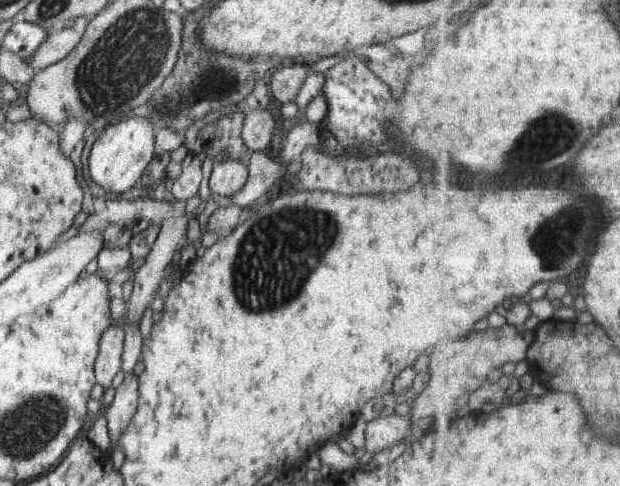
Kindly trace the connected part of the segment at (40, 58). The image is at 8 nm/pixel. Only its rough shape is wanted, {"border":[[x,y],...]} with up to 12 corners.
{"border":[[93,16],[50,28],[26,65],[40,71],[78,45]]}

